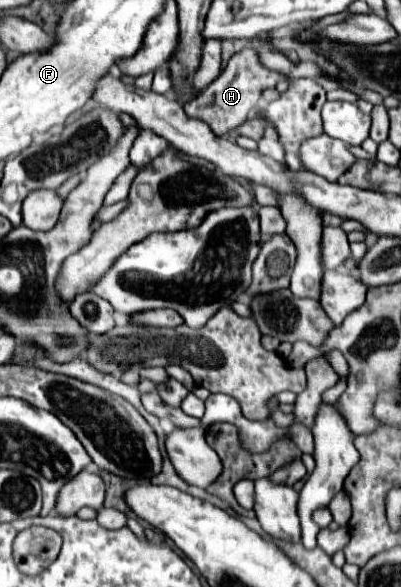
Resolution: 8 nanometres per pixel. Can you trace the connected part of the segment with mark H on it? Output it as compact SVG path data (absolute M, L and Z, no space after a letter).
M242 49L240 53L232 55L226 69L220 73L216 81L212 81L206 89L202 89L198 95L194 95L190 101L184 103L184 109L188 115L206 121L216 135L224 135L234 127L238 127L238 123L242 123L248 117L250 109L254 109L258 101L260 91L276 87L280 79L284 77L278 77L278 73L264 69L264 65L260 65L254 49Z

